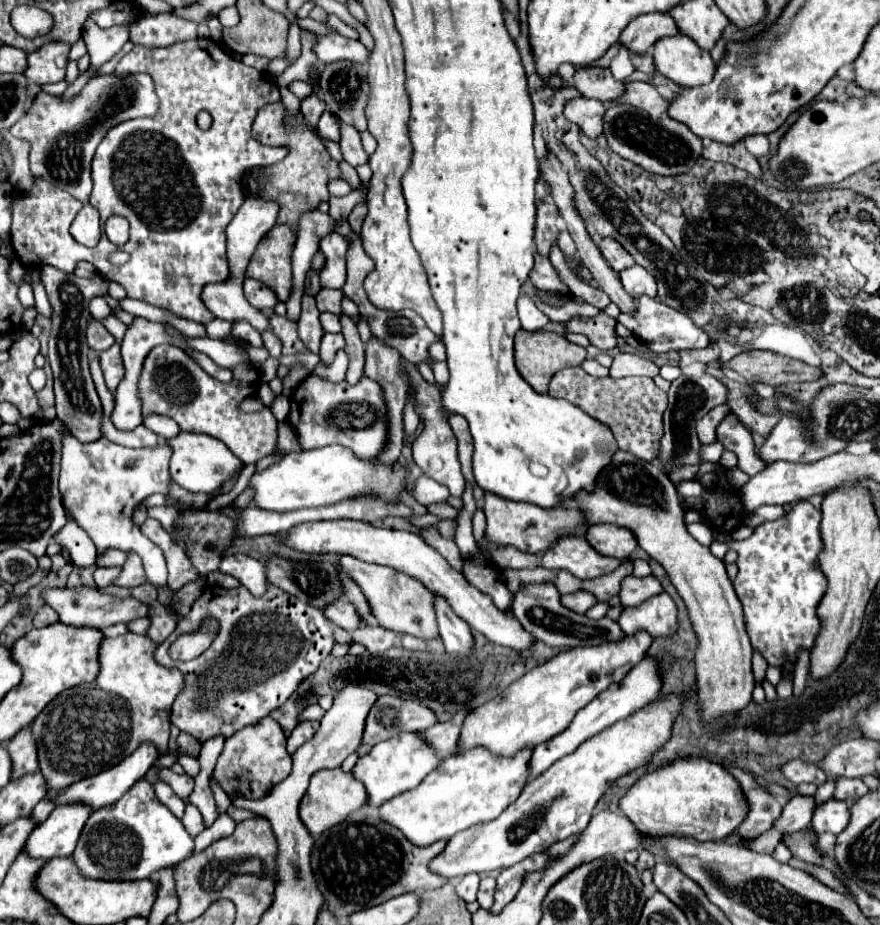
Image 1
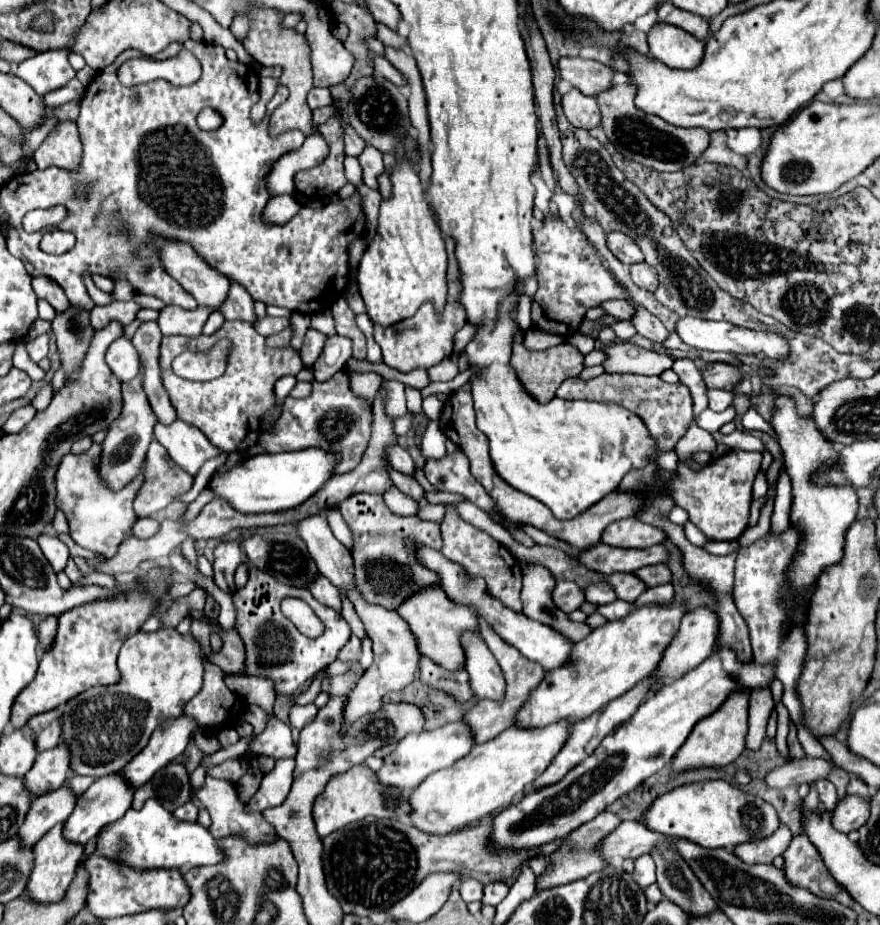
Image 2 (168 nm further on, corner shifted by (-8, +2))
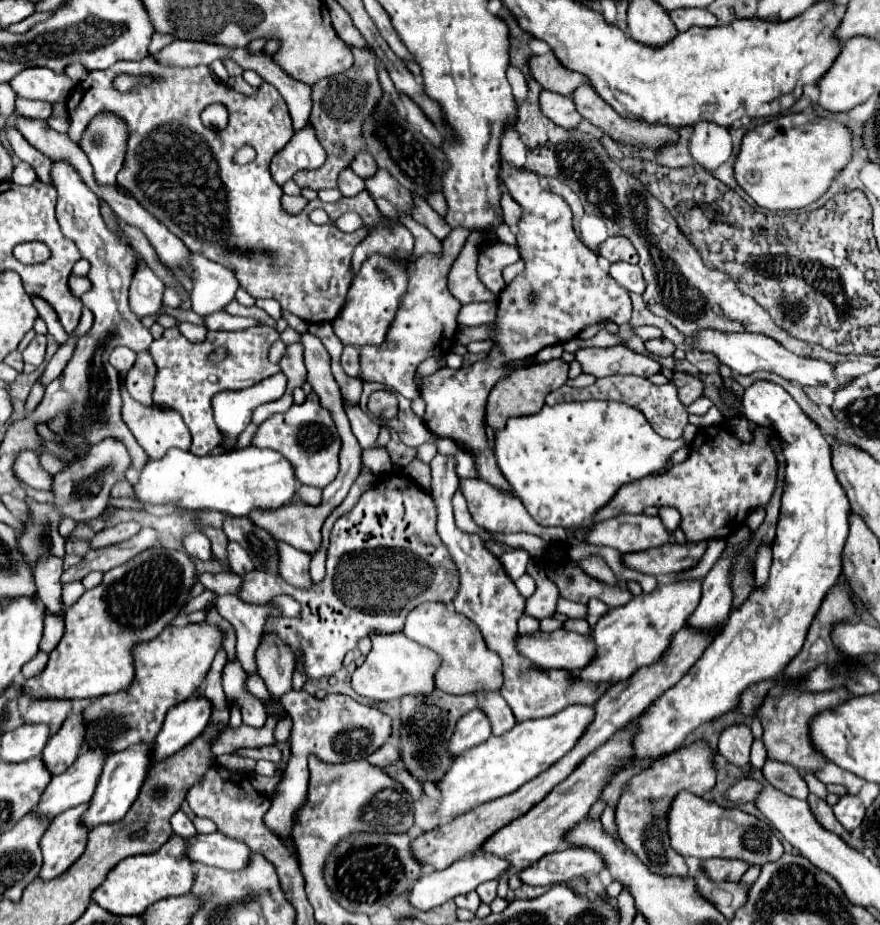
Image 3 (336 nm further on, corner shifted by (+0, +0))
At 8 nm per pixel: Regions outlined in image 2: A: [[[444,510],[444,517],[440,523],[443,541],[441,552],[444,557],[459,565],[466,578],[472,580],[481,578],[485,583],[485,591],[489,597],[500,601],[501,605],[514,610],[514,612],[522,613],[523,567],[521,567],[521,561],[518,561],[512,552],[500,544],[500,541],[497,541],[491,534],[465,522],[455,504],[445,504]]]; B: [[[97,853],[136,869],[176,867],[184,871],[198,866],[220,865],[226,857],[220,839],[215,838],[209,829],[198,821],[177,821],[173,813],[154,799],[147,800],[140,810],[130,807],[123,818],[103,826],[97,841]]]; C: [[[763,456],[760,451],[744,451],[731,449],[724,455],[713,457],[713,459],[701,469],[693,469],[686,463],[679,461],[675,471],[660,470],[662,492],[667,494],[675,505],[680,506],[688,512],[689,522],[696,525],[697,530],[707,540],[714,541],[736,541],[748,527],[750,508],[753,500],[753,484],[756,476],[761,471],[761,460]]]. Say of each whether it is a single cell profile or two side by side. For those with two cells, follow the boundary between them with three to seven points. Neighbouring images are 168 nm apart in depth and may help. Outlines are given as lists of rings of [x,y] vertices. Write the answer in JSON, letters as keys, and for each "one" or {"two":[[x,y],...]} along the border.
{"A":"one","B":"one","C":"one"}

